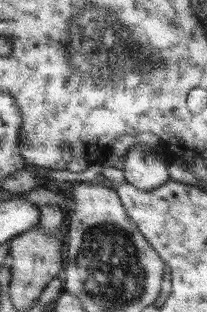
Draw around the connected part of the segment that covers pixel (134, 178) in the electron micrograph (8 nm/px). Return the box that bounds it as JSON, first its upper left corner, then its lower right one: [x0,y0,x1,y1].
[123,142,170,191]

